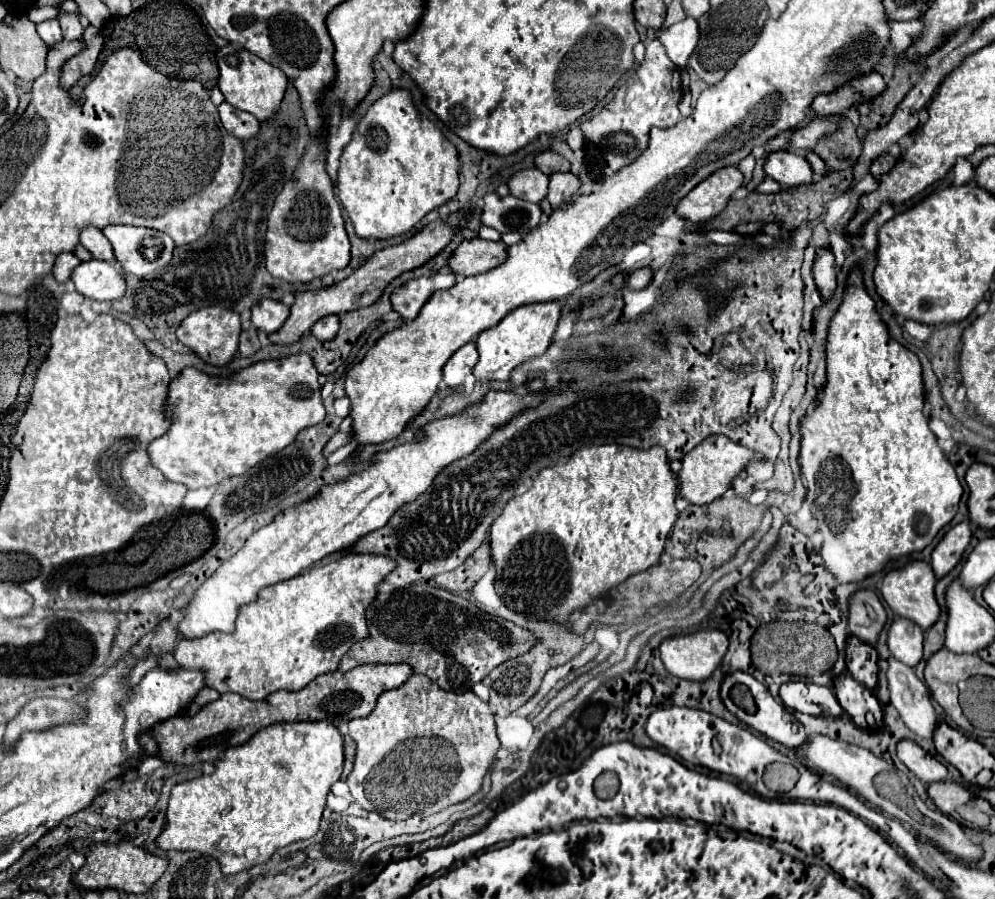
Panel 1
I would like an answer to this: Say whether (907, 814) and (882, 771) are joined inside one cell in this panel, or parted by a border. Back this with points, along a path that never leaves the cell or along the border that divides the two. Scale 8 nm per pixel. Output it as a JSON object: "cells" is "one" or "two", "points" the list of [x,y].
{"cells":"one","points":[[900,794]]}

